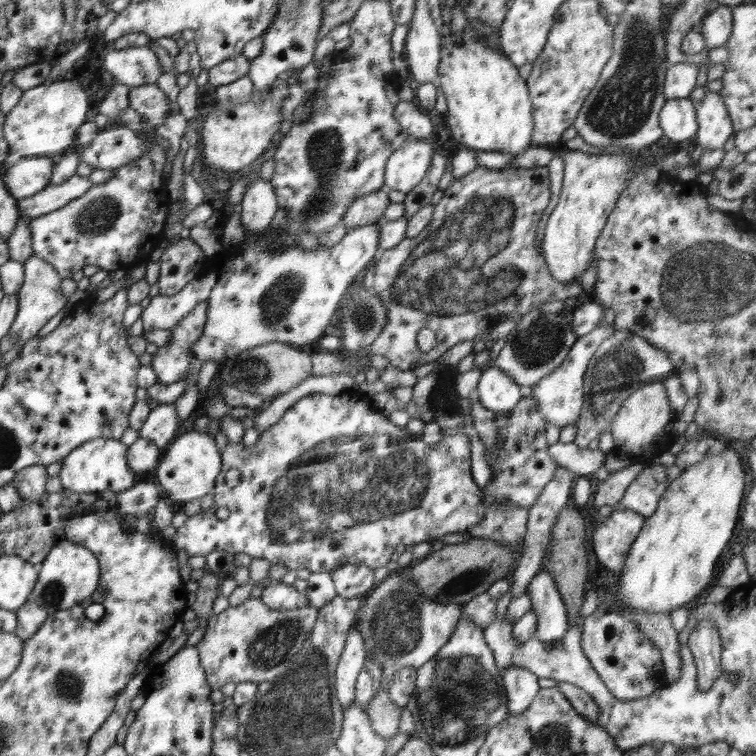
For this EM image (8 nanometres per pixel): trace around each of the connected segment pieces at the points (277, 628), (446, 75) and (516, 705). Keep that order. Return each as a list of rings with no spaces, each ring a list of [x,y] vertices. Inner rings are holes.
[[[254,598],[243,601],[236,607],[229,607],[217,615],[212,614],[207,620],[203,637],[195,645],[211,690],[218,690],[228,682],[270,682],[286,674],[292,665],[300,660],[302,645],[314,628],[314,623],[318,618],[317,613],[318,609],[312,606],[286,611],[267,608],[260,598]]]
[[[467,29],[460,35],[443,38],[440,46],[440,65],[436,83],[447,98],[447,119],[452,136],[459,147],[476,151],[505,152],[506,154],[524,154],[531,142],[533,106],[529,97],[526,81],[518,74],[516,65],[501,52],[494,51],[482,41],[477,40],[473,32]]]
[[[511,666],[501,671],[507,691],[507,714],[522,714],[532,704],[541,689],[539,677],[521,666]]]

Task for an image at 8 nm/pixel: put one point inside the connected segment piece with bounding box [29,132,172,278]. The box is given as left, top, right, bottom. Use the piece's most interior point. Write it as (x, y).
(117, 224)

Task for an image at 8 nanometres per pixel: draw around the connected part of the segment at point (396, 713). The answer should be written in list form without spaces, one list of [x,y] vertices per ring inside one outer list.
[[[384,689],[378,691],[374,698],[364,706],[364,711],[370,719],[371,729],[376,735],[391,742],[398,735],[398,723],[402,707],[396,706]]]

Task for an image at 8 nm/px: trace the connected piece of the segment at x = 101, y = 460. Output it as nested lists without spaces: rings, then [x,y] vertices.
[[[94,439],[81,444],[62,460],[60,478],[63,489],[76,493],[101,494],[105,490],[120,492],[134,486],[135,475],[128,465],[128,447],[120,439]]]

